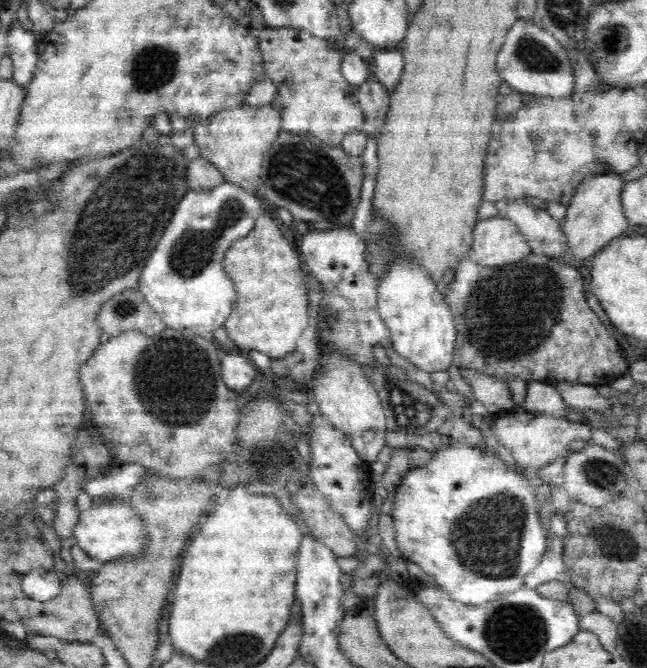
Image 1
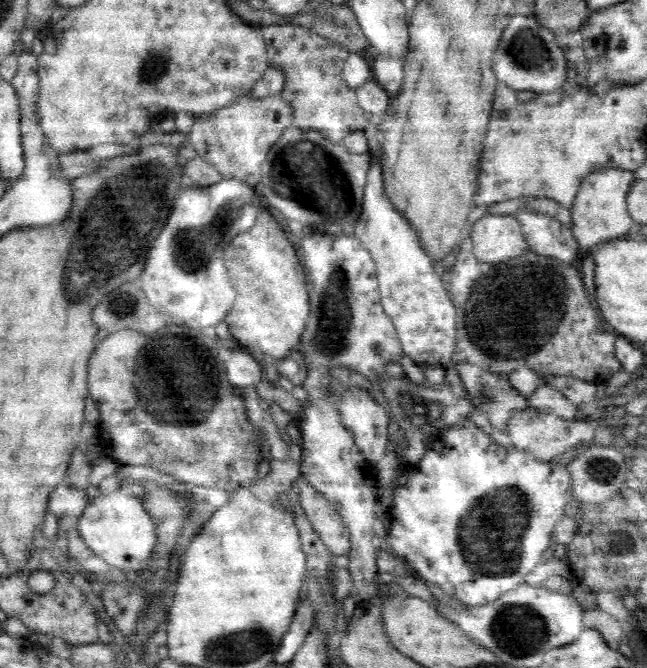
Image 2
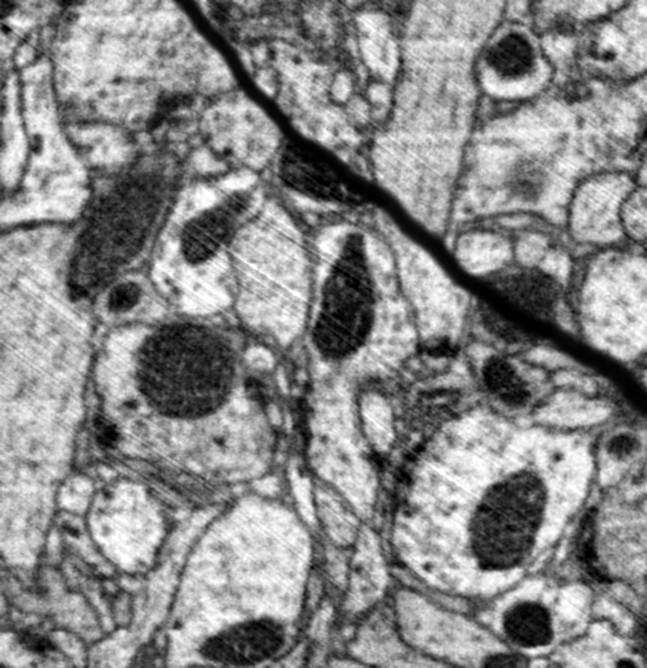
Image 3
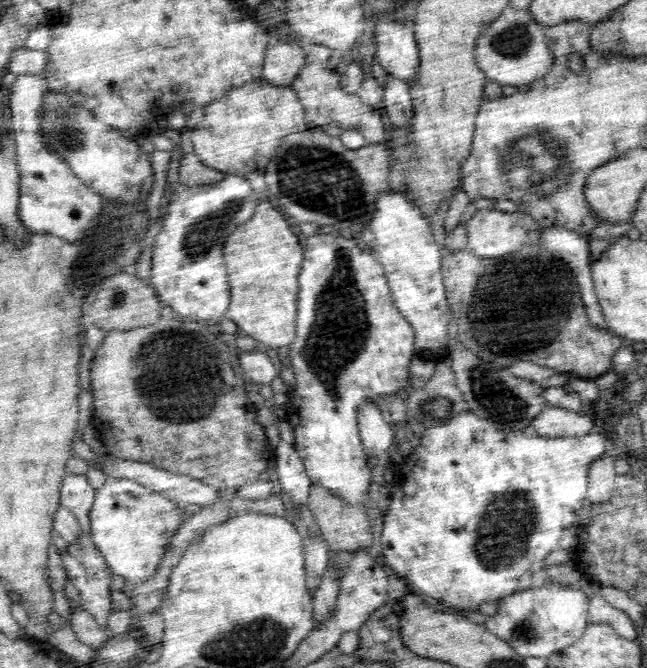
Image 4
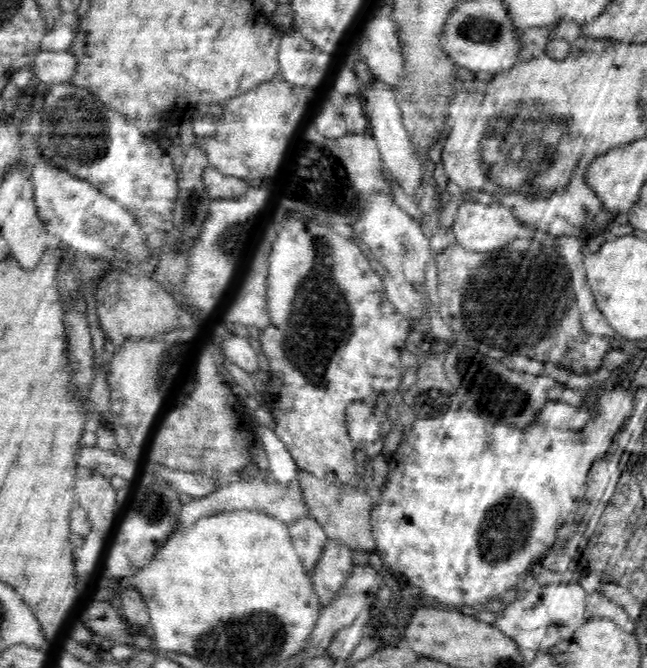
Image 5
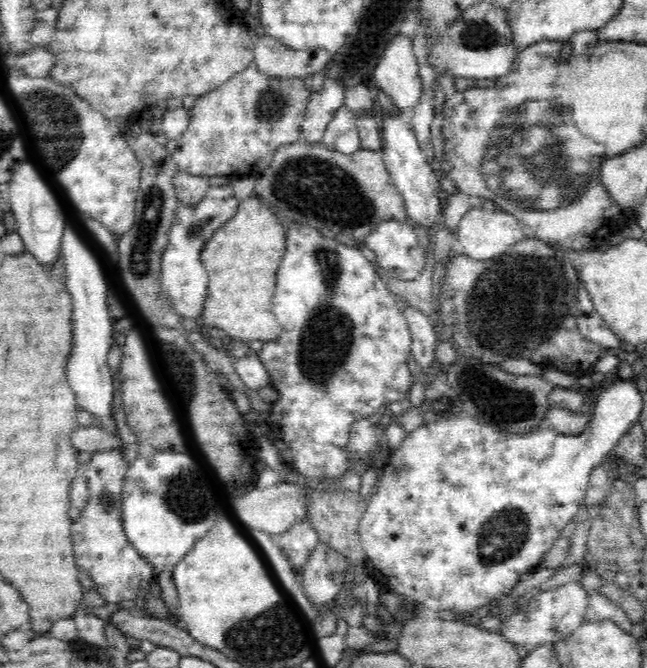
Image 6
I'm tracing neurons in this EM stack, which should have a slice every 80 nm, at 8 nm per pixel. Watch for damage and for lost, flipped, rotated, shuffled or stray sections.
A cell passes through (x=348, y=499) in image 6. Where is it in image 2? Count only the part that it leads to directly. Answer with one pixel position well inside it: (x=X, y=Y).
(x=328, y=524)

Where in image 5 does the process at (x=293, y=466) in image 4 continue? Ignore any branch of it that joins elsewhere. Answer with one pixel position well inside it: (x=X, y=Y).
(x=283, y=468)

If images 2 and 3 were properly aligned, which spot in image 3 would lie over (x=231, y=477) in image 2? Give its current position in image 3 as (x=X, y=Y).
(x=239, y=468)

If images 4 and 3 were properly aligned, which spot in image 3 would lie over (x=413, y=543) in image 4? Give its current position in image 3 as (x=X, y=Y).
(x=418, y=538)

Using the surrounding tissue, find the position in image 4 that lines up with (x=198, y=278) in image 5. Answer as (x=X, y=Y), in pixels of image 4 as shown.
(x=175, y=268)

